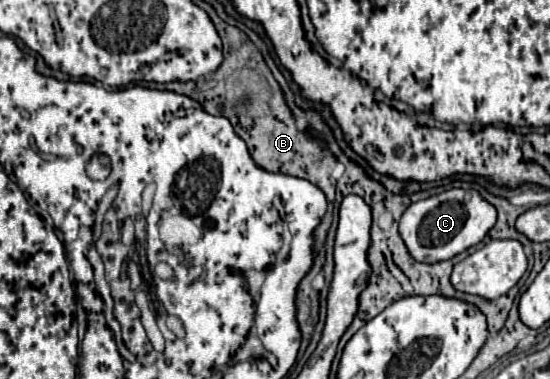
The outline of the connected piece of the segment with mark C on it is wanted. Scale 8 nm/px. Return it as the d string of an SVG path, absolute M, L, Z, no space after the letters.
M453 187L449 191L431 195L411 203L399 221L399 233L409 253L423 263L451 259L465 249L477 245L497 221L497 209L475 189Z

